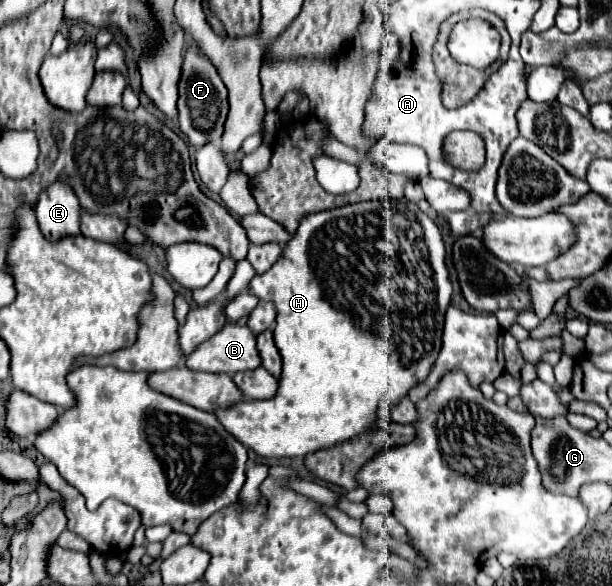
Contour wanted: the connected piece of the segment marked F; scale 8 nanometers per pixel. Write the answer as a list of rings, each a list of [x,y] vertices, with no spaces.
[[[194,41],[188,43],[186,55],[184,55],[184,67],[182,67],[182,79],[180,79],[180,99],[178,99],[178,111],[180,111],[180,129],[186,133],[188,141],[200,149],[206,143],[218,143],[224,133],[224,123],[228,115],[228,89],[218,73],[218,69],[198,55]]]

